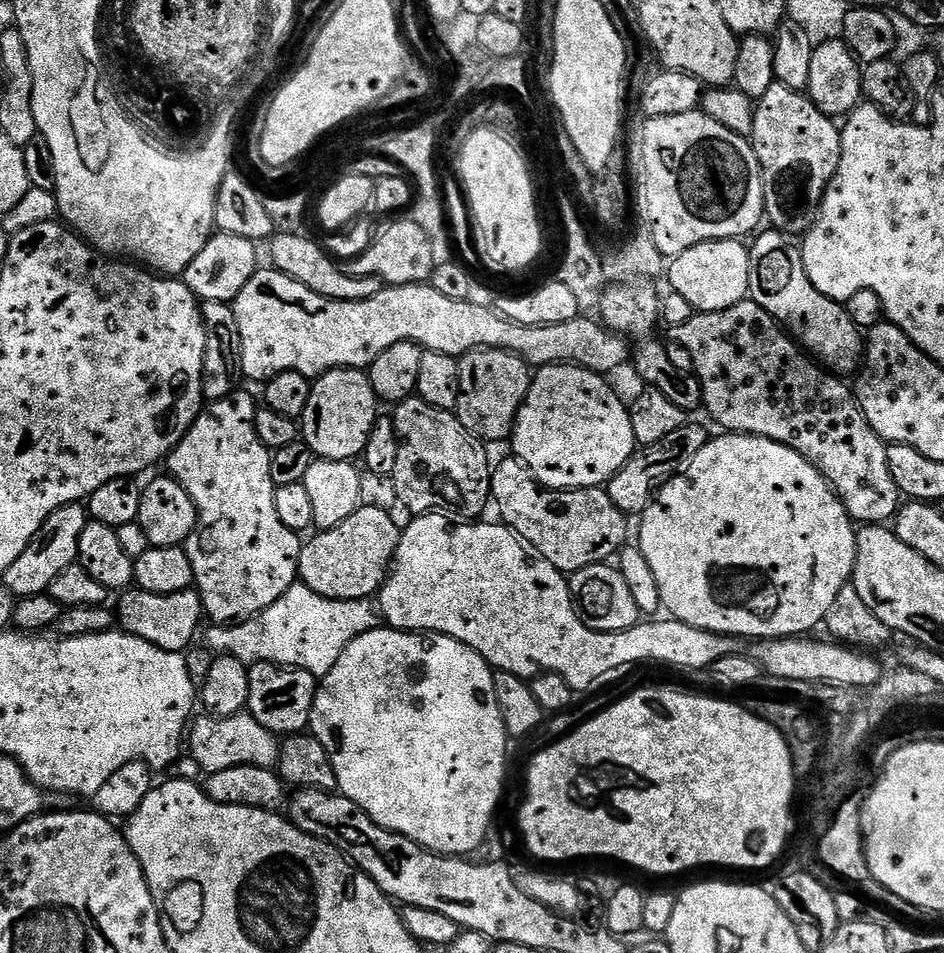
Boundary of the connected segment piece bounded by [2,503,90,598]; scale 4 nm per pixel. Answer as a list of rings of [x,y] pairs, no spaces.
[[[83,503],[67,504],[50,514],[44,525],[38,530],[38,534],[22,550],[22,558],[6,570],[2,583],[12,591],[13,596],[39,596],[47,593],[50,582],[54,577],[62,574],[66,566],[77,563],[78,560],[78,538],[82,538],[82,530],[90,522],[88,509]]]

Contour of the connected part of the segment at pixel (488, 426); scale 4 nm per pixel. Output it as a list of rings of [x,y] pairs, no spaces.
[[[476,348],[473,352],[465,352],[459,362],[460,393],[454,409],[456,417],[464,429],[481,442],[507,441],[532,384],[530,365],[520,356],[501,348]]]

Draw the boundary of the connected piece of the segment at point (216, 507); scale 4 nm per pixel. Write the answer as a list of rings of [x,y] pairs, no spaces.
[[[243,390],[232,392],[226,398],[211,401],[201,411],[200,415],[190,426],[190,430],[178,442],[178,446],[173,452],[168,453],[166,457],[167,471],[173,480],[184,487],[186,494],[190,494],[190,498],[196,507],[197,526],[192,533],[189,534],[186,541],[186,551],[190,558],[190,566],[194,570],[194,588],[199,593],[203,604],[203,615],[211,623],[216,626],[227,626],[230,624],[238,624],[256,616],[262,610],[266,610],[274,602],[278,602],[278,598],[282,598],[282,594],[286,594],[286,590],[290,590],[290,586],[297,583],[298,573],[300,571],[300,549],[302,540],[297,533],[291,532],[286,526],[282,526],[282,518],[278,518],[278,510],[274,510],[274,494],[276,493],[276,485],[272,483],[270,478],[270,458],[272,452],[266,446],[262,446],[262,442],[256,437],[256,432],[252,429],[252,423],[256,417],[257,401],[252,401],[252,396]]]

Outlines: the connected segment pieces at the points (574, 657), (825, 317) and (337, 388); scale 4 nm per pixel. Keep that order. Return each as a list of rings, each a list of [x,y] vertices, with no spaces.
[[[437,510],[435,512],[426,512],[423,514],[416,514],[411,517],[412,521],[407,525],[403,525],[400,533],[400,541],[396,547],[396,558],[388,573],[388,579],[380,586],[378,593],[378,612],[382,617],[383,623],[389,628],[398,628],[401,632],[419,632],[421,634],[439,634],[441,636],[449,636],[458,642],[462,642],[466,646],[470,646],[474,651],[484,659],[484,661],[492,665],[496,672],[509,672],[515,676],[523,676],[531,678],[540,675],[541,672],[553,672],[562,678],[566,678],[566,682],[573,690],[580,690],[580,688],[588,688],[595,680],[600,680],[603,676],[608,676],[611,672],[616,672],[619,668],[628,668],[631,664],[644,664],[647,660],[657,660],[660,664],[669,664],[672,668],[704,668],[704,670],[711,669],[712,664],[716,659],[726,658],[727,656],[750,656],[760,665],[765,673],[768,672],[772,676],[777,676],[780,682],[785,680],[801,680],[802,682],[810,682],[815,684],[830,684],[839,686],[845,690],[851,688],[863,688],[869,690],[879,682],[882,675],[880,664],[875,660],[875,655],[865,654],[860,650],[853,650],[851,647],[845,646],[840,642],[829,642],[830,644],[822,644],[818,640],[808,640],[812,638],[777,638],[775,640],[762,640],[753,643],[752,651],[748,650],[745,639],[733,638],[731,636],[721,636],[715,632],[707,632],[701,628],[692,628],[688,624],[684,624],[681,620],[674,620],[671,618],[653,619],[651,622],[641,622],[633,626],[630,630],[622,630],[621,632],[595,632],[590,630],[584,625],[583,620],[580,619],[580,613],[576,611],[576,602],[572,598],[572,592],[568,589],[568,580],[565,573],[558,571],[550,562],[541,560],[539,558],[531,558],[529,549],[526,547],[523,540],[503,522],[495,522],[496,524],[476,524],[480,522],[460,522],[457,528],[452,528],[452,524],[445,513]]]
[[[775,230],[767,231],[761,231],[748,248],[748,296],[775,318],[777,324],[787,329],[827,371],[855,373],[864,354],[861,329],[856,327],[841,301],[826,298],[826,294],[819,292],[814,282],[810,282],[804,259],[795,247],[792,249],[788,245],[789,237]]]
[[[335,368],[325,372],[323,376],[315,377],[310,390],[310,402],[306,402],[306,410],[298,421],[303,443],[308,445],[313,457],[322,460],[355,461],[363,453],[370,430],[376,425],[376,404],[378,405],[378,398],[370,386],[367,371],[358,368]]]

